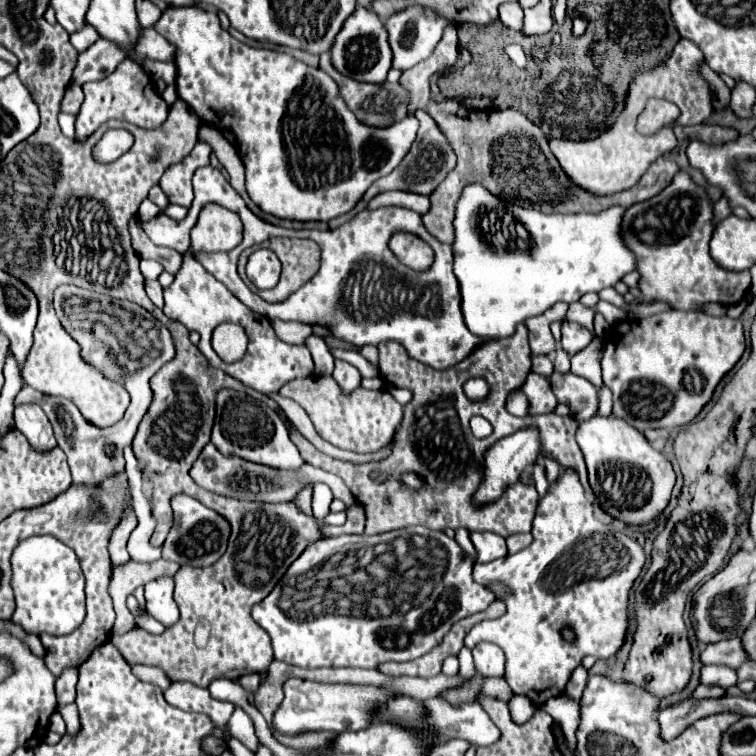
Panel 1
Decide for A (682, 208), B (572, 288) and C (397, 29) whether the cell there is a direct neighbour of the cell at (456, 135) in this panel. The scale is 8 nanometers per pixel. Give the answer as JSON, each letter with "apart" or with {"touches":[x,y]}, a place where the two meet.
{"A":{"touches":[660,191]},"B":{"touches":[460,197]},"C":{"touches":[433,50]}}

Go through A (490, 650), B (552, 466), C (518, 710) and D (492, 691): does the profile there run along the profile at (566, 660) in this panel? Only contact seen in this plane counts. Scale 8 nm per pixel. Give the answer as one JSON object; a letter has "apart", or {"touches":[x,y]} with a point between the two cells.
{"A":{"touches":[499,647]},"B":{"touches":[557,478]},"C":{"touches":[527,699]},"D":{"touches":[508,685]}}

